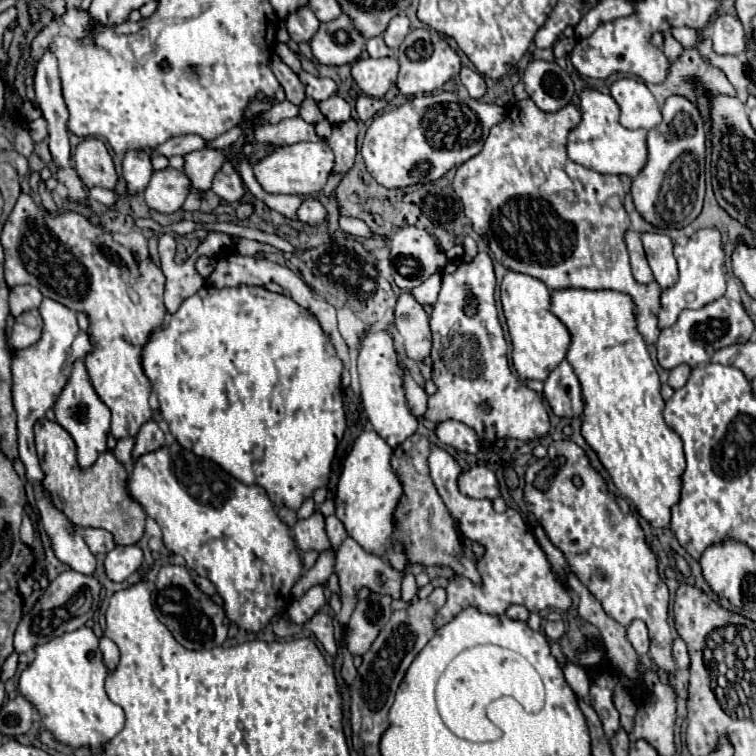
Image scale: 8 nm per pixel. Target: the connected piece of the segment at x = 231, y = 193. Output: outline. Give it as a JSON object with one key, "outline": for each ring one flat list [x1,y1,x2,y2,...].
{"outline":[[227,159,225,165,217,171,215,179,213,179,213,187,211,191,215,195,219,195,223,201,227,203,239,203,245,197,245,187,241,181,241,175,235,171,235,167,231,165,231,161]]}

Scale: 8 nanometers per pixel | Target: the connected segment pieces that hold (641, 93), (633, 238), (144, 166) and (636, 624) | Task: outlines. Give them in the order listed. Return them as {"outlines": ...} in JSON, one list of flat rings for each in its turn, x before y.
{"outlines":[[[619,79,611,85,611,95,621,107,621,125,627,129,653,129,659,125,661,107,641,79]],[[625,231,625,243,629,249,629,259,631,259,631,271,633,271,633,279,637,283,651,283,653,281,653,273,651,267,647,263,641,239,637,231]],[[129,151,123,159,123,179,127,183,127,193,137,195,143,191,153,175,151,159,147,151]],[[633,621,627,627,627,639,631,641,637,655,645,655,649,651,649,635,647,635,647,625,643,621]]]}

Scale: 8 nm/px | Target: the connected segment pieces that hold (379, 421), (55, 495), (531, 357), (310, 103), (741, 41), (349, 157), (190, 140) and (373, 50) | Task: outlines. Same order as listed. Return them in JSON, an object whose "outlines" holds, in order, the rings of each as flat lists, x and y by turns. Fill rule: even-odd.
{"outlines":[[[387,331,369,333,363,339,363,347,359,351,359,379,361,379,361,397,365,405,365,413,373,425,373,429,391,445,401,445,407,437,411,437,417,429,417,417,409,411,405,401,405,391,401,385,401,371,397,367,397,353,393,347,393,339]],[[45,417,35,423,35,447,41,469,45,471,43,487,51,495,55,507,61,509,73,525,107,529,113,533,115,543,119,545,139,543,139,539,143,537,147,515,127,489,127,469,111,451,101,453,101,459,97,459,91,469,79,469,75,441,57,421,49,421]],[[509,271,501,283,501,305,513,343,513,365,521,379,545,381,547,375,565,359,569,347,567,327,551,313,551,291,535,277]],[[307,97,307,99,301,103,301,117,303,117,307,123,313,123,313,125,317,125,319,121,325,119,325,115,317,109,317,103,315,103,311,97]],[[717,15,711,25,711,39,715,53,741,55,745,49,745,29,733,15]],[[355,119,333,127,333,135,327,139,327,145,331,145,331,149,335,153,333,173,347,173,353,167,355,153,357,153,357,149,355,149,357,133,359,133,359,127,357,127]],[[173,137,171,141,165,141,163,145,151,149,151,157,173,157,173,155,187,155,191,151,205,149,205,141,201,137]],[[373,37,367,41,367,51,371,57,391,57,393,51,383,43,381,37]]]}

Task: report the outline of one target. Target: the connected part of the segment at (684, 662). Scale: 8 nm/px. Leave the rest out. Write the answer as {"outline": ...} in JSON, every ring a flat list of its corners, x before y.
{"outline":[[681,637,675,639,675,645,673,645,673,659,675,659,675,665,677,669,687,669,689,667,689,655,687,655,687,645]]}

